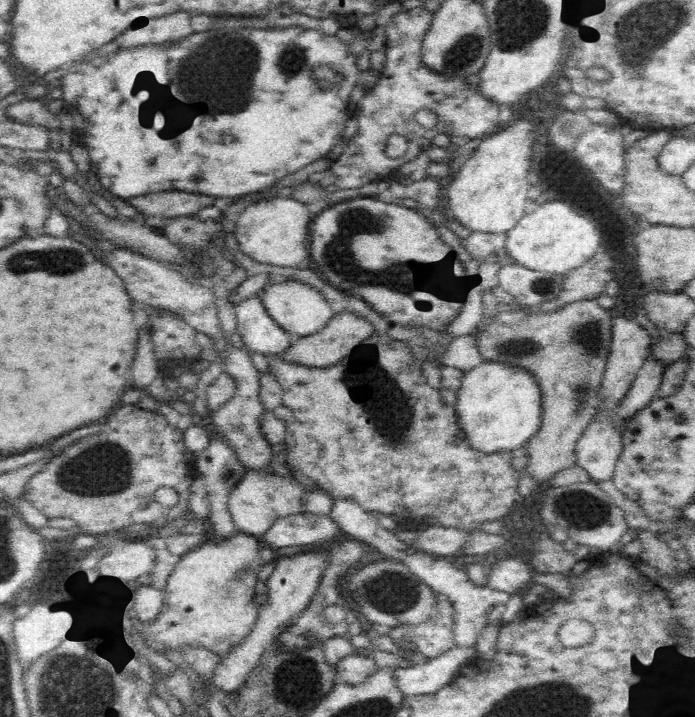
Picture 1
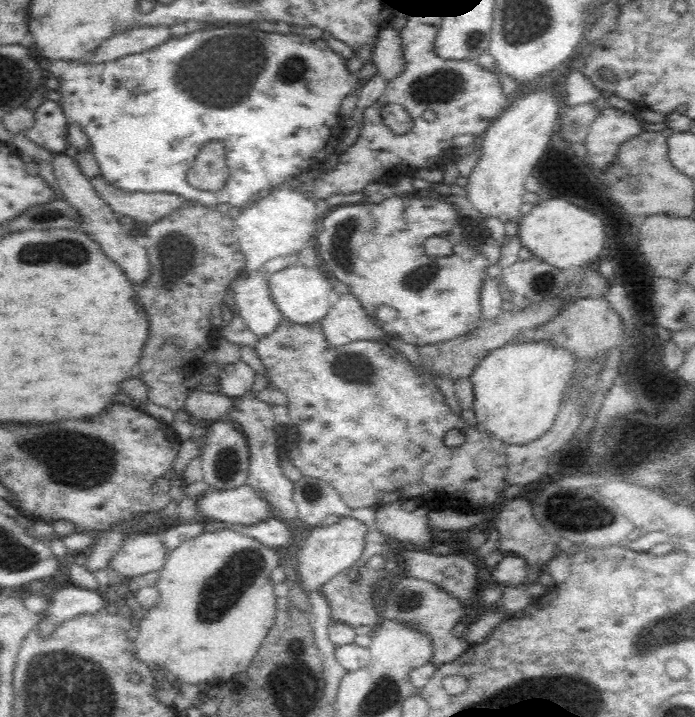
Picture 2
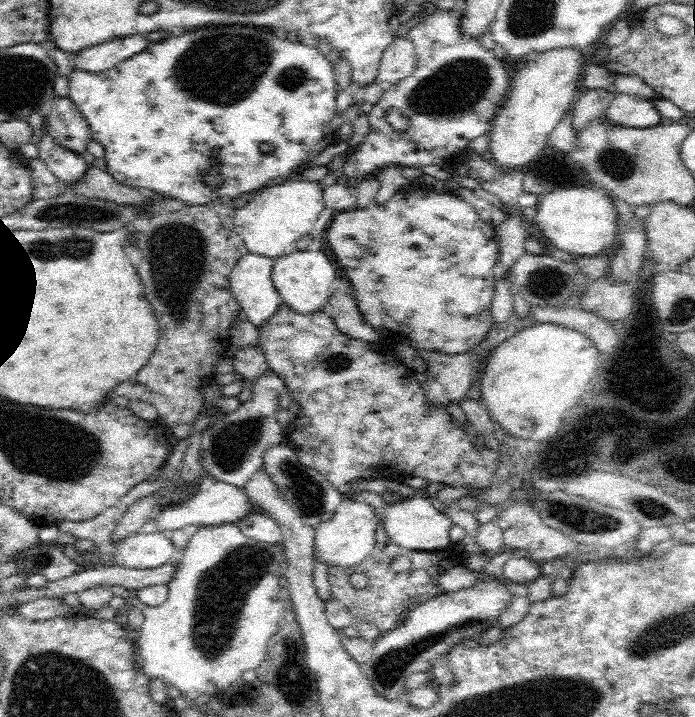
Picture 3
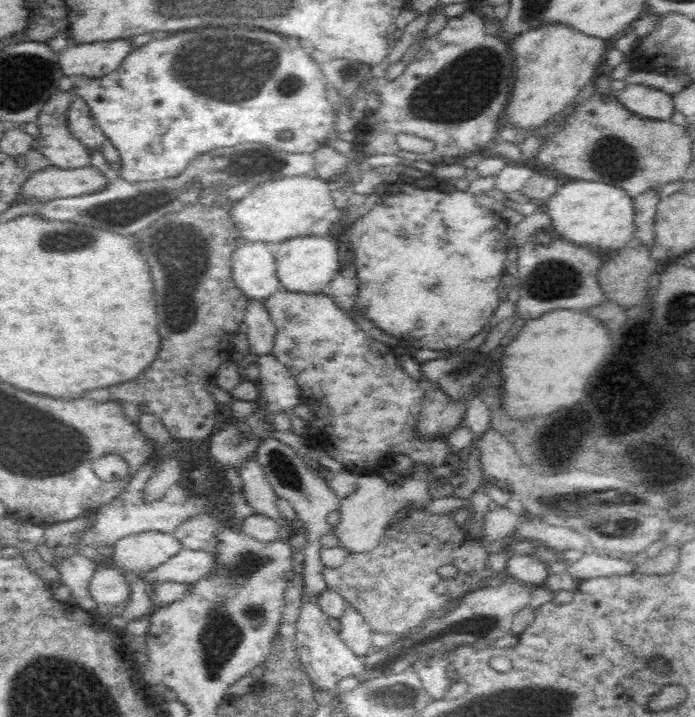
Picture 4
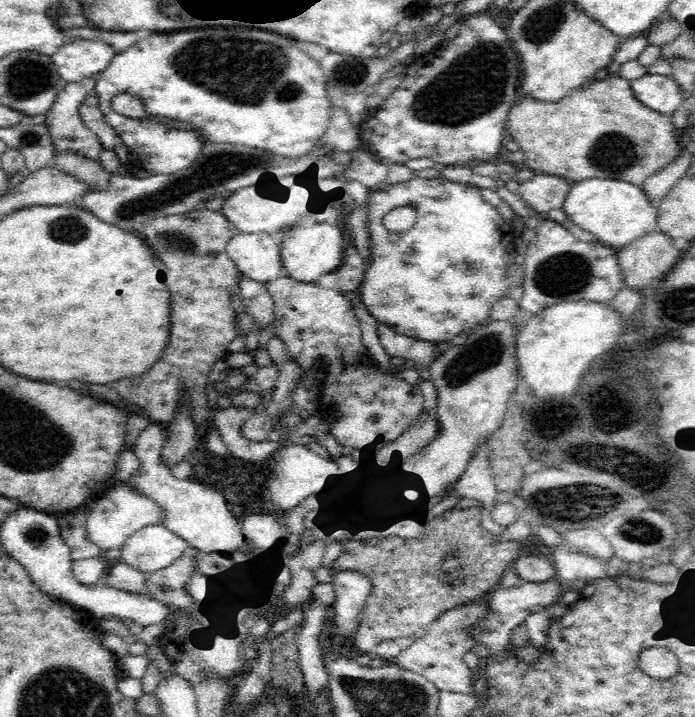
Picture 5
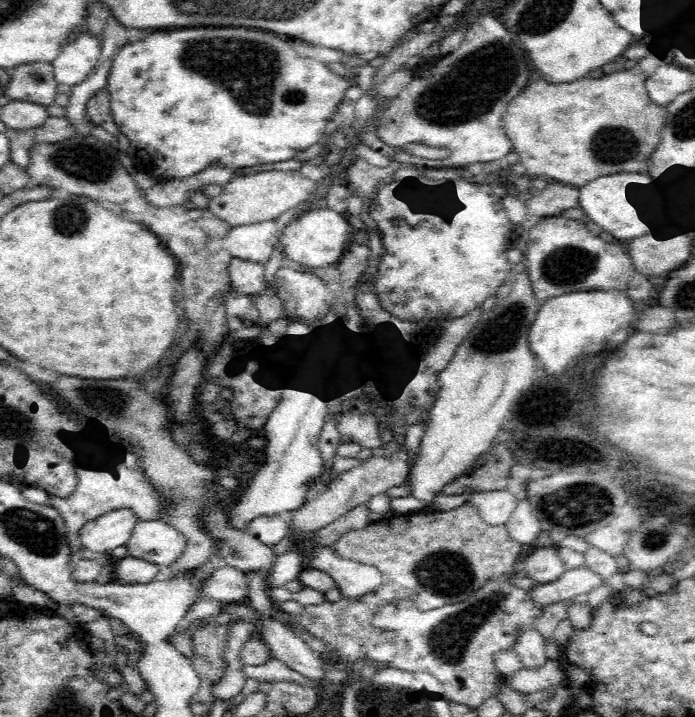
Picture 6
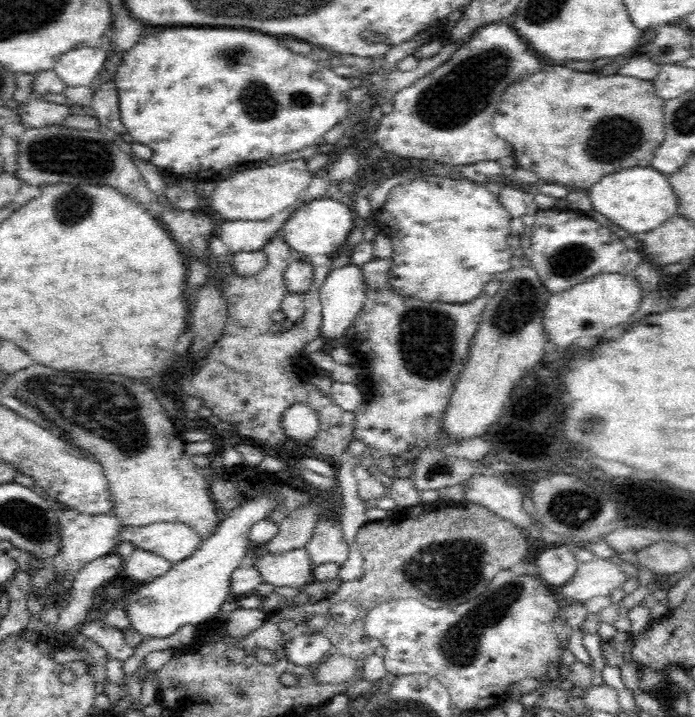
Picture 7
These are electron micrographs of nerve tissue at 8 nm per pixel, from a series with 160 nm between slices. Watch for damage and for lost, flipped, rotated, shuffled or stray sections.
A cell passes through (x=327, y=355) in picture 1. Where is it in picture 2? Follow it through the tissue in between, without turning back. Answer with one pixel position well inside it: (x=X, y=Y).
(x=347, y=321)

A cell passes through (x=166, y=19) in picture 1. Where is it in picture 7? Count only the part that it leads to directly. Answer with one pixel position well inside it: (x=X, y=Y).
(x=81, y=67)

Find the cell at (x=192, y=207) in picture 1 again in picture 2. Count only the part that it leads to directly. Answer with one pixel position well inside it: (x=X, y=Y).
(x=144, y=207)

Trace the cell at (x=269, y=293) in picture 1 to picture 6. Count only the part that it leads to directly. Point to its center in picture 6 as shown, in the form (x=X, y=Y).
(x=318, y=238)

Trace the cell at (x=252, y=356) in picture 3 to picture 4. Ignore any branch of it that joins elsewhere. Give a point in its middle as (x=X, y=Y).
(x=261, y=330)

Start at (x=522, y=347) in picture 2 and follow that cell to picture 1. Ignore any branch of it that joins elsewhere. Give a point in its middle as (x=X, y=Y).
(x=500, y=407)

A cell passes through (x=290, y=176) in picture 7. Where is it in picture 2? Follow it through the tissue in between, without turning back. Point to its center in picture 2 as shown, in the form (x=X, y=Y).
(x=280, y=224)

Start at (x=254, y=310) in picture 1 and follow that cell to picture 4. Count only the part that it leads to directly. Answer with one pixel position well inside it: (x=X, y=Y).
(x=254, y=268)

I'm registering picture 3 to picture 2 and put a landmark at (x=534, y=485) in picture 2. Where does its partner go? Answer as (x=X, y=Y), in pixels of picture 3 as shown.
(x=534, y=485)

